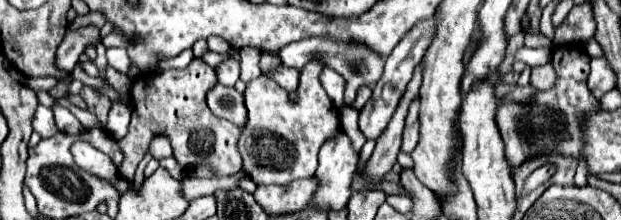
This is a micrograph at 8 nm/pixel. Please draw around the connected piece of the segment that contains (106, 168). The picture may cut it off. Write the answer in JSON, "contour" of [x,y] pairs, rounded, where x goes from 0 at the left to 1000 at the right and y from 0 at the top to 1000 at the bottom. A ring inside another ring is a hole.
{"contour":[[[124,645],[114,673],[114,700],[118,700],[124,755],[130,755],[143,791],[153,791],[153,800],[179,827],[188,855],[188,873],[198,882],[208,864],[211,836],[188,791],[188,755],[182,745],[182,727],[172,700],[159,691],[156,673],[143,664],[140,645]]]}

